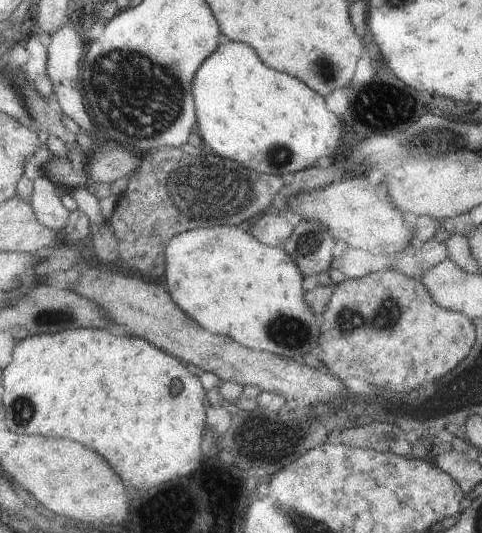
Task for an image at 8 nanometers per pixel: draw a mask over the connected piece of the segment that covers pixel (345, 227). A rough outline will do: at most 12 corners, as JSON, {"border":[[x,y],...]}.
{"border":[[356,174],[280,210],[377,256],[417,246],[388,197]]}

